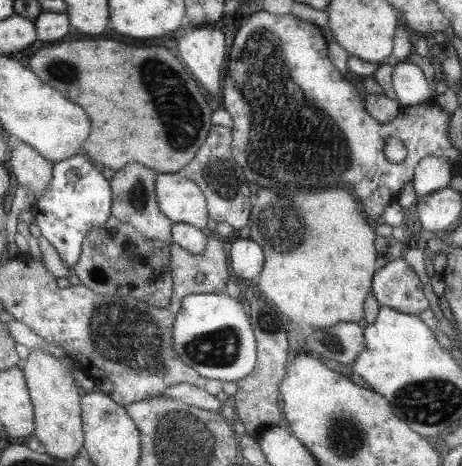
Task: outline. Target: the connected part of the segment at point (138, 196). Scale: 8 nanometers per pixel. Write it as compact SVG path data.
M131 162L131 164L127 164L127 166L115 171L111 177L112 214L116 220L123 224L129 224L131 228L141 232L145 238L165 240L171 238L171 226L173 224L159 211L157 192L154 191L156 181L156 171L143 168L137 162Z

